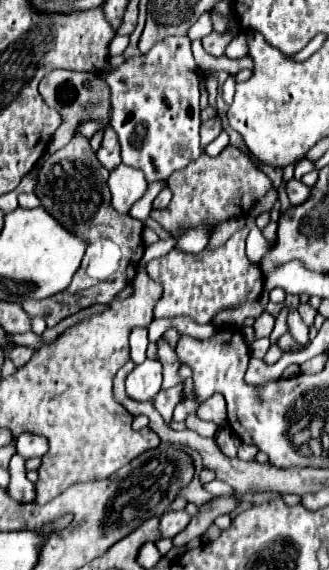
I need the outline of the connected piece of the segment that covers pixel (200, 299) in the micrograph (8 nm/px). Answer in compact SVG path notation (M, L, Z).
M249 228L235 232L221 248L203 248L197 254L173 248L169 254L155 258L147 264L147 274L163 286L163 296L155 306L155 318L189 316L199 324L209 324L209 320L223 308L237 306L247 300L259 300L263 292L261 270L253 268L245 260L245 238Z

